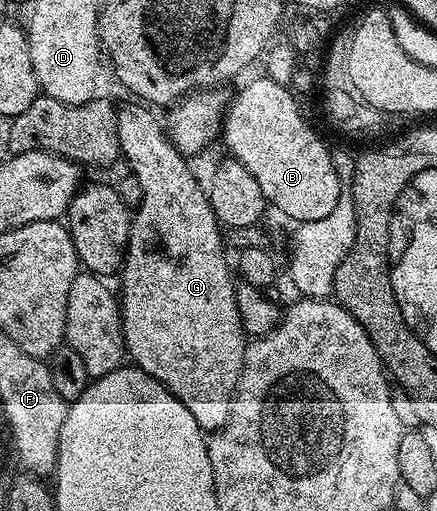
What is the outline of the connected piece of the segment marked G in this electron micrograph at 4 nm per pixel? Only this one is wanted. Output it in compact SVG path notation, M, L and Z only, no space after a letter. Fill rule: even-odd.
M128 100L132 102L119 103L116 106L116 123L118 124L118 144L123 161L128 161L127 169L138 176L138 184L142 184L144 199L141 200L138 209L135 211L130 236L128 237L128 248L124 252L124 265L118 271L120 278L120 290L118 289L118 301L120 303L120 319L124 329L124 349L127 357L134 363L136 369L146 372L158 384L162 384L171 394L186 408L190 408L190 416L198 420L198 424L206 432L215 432L223 428L228 423L228 417L232 411L232 396L236 392L236 385L240 379L240 373L244 367L244 352L246 349L246 335L240 317L238 316L238 306L234 300L234 274L228 271L228 258L223 240L221 238L222 227L216 221L212 205L208 202L208 195L203 185L196 183L196 178L192 175L192 170L188 167L189 159L181 154L168 137L165 127L156 119L157 111L149 108L139 100Z

